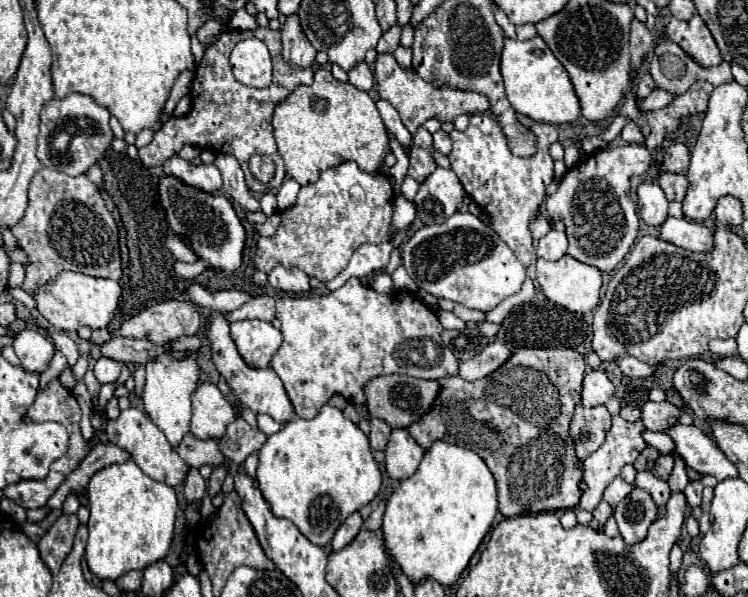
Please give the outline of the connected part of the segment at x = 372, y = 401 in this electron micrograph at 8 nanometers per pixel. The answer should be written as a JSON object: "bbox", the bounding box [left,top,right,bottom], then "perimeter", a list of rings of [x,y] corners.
{"bbox":[364,375,438,427],"perimeter":[[[382,375],[374,377],[364,385],[364,395],[366,395],[366,407],[372,417],[384,419],[390,427],[408,427],[410,423],[418,421],[434,403],[438,395],[438,383],[436,381],[426,381],[426,379],[416,379],[408,375]]]}

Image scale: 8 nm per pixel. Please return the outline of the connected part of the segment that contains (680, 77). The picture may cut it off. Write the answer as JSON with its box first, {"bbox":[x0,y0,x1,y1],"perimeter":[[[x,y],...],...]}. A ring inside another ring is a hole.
{"bbox":[650,41,732,95],"perimeter":[[[664,41],[654,47],[650,57],[650,75],[660,89],[666,89],[672,95],[684,93],[696,81],[708,81],[712,85],[732,81],[730,65],[726,61],[716,67],[700,67],[700,63],[672,41]]]}

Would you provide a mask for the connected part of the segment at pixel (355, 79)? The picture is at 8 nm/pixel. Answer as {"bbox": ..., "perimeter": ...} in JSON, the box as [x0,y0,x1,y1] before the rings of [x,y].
{"bbox":[348,61,374,91],"perimeter":[[[362,61],[348,71],[348,83],[352,83],[354,87],[358,87],[362,91],[368,91],[374,85],[374,75],[370,73],[370,67]]]}

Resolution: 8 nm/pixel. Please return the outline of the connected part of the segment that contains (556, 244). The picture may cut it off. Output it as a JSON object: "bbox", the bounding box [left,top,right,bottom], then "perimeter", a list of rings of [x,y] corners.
{"bbox":[538,227,566,261],"perimeter":[[[554,227],[538,241],[538,257],[546,261],[558,261],[562,255],[566,255],[566,233],[556,231]]]}

